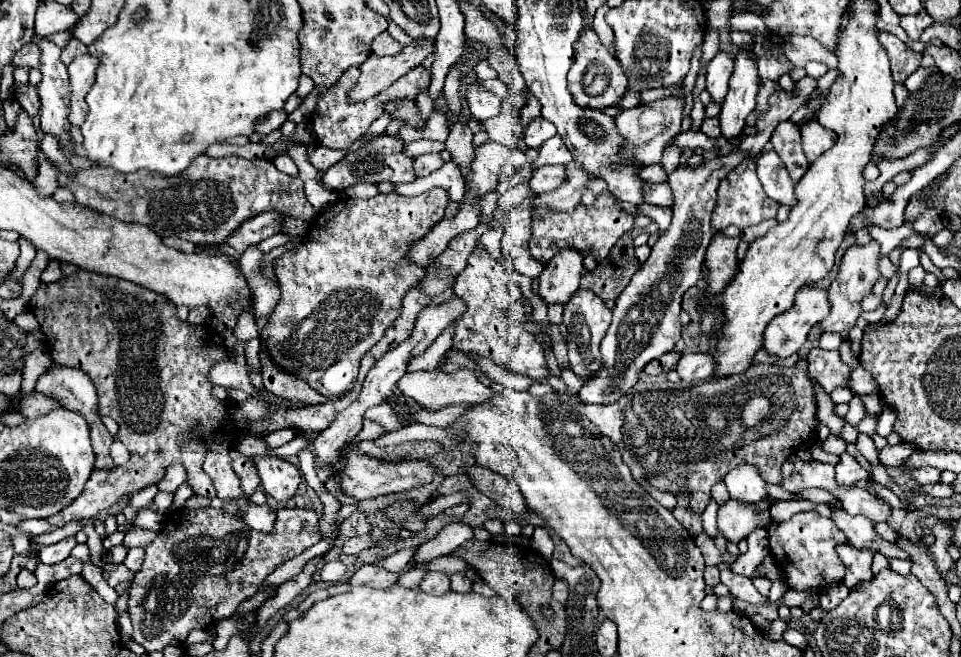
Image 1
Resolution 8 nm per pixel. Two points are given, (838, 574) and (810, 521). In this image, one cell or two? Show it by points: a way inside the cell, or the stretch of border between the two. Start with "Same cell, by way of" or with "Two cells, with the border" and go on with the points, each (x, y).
Same cell, by way of (830, 553), (815, 547)

